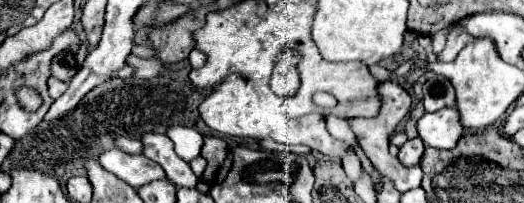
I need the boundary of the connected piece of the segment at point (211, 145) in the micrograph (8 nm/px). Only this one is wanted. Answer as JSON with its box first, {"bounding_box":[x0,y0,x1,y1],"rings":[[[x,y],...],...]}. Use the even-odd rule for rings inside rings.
{"bounding_box":[200,137,226,181],"rings":[[[204,137],[204,147],[202,147],[202,153],[200,153],[206,161],[208,161],[208,167],[204,169],[202,173],[202,179],[206,181],[212,181],[218,173],[218,167],[222,165],[224,157],[226,157],[226,143],[220,139],[220,137]]]}

